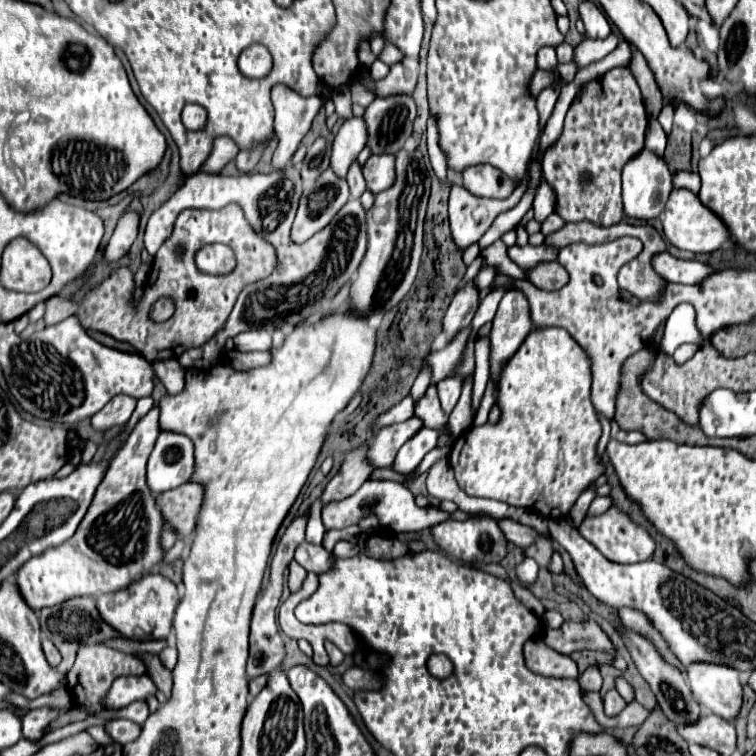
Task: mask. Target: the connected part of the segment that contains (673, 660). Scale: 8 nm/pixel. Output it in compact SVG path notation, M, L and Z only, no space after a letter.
M618 607L618 615L620 615L622 623L624 623L628 629L632 629L634 633L638 633L638 635L646 637L648 641L652 641L654 647L658 649L658 653L662 655L662 659L664 659L666 663L670 663L670 665L674 665L678 671L686 673L686 667L678 661L678 657L674 657L674 653L670 653L670 647L666 645L664 637L650 625L650 619L648 619L642 611L630 609L630 607Z

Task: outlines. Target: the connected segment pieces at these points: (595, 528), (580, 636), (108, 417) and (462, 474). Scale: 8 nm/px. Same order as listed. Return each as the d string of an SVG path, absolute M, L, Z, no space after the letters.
M612 505L606 513L598 515L598 517L590 517L586 515L582 519L582 523L578 525L578 533L592 543L606 559L614 561L614 563L640 563L646 559L652 559L654 555L654 539L650 537L650 533L636 525L620 507Z
M564 621L558 629L546 629L542 639L546 645L564 655L582 649L606 651L612 657L616 655L616 647L596 621Z
M118 395L114 397L114 401L110 401L110 405L106 405L106 409L102 409L102 413L96 413L92 417L92 427L98 431L106 431L114 425L124 425L130 419L134 407L136 407L134 397Z
M532 329L532 333L524 339L520 349L516 351L516 355L512 355L502 367L502 373L500 373L500 379L498 379L498 407L500 407L498 423L486 423L482 427L472 427L472 429L464 431L460 435L460 439L456 439L456 445L454 445L456 449L450 449L450 453L448 453L450 465L456 473L456 481L458 481L460 489L470 497L486 497L486 499L504 501L504 503L514 505L514 507L530 507L546 519L566 519L566 515L574 507L580 493L586 491L588 485L592 485L600 475L604 475L604 469L606 469L604 461L602 461L602 455L598 455L598 451L596 451L598 439L602 435L602 427L600 427L596 411L590 403L590 385L592 385L592 375L590 375L588 355L570 337L570 333L566 333L566 329Z

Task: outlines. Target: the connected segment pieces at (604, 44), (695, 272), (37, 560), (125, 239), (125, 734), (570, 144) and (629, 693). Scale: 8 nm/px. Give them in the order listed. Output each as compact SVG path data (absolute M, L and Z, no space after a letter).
M610 33L606 39L584 39L576 49L574 49L573 60L578 69L604 59L608 53L612 53L618 45L618 37Z
M660 253L654 257L654 269L672 283L684 285L700 285L706 277L714 275L714 267L700 261L682 261L672 257L670 253Z
M154 405L154 409L136 423L98 485L94 501L74 537L58 547L46 549L46 553L26 561L16 571L16 585L30 609L40 611L42 607L52 607L72 597L96 597L124 589L130 581L162 563L160 529L164 521L146 485L146 461L160 433L158 413L160 409Z
M126 211L120 217L116 231L108 243L106 257L108 259L120 259L130 249L130 245L134 243L136 235L138 235L138 227L140 227L140 215L136 211Z
M114 719L106 725L106 731L114 737L114 741L118 741L122 745L138 739L138 735L142 733L140 729L142 729L142 725L130 721L130 719Z
M628 67L610 69L602 77L584 85L584 89L574 99L574 103L570 105L570 109L566 113L564 129L562 129L558 141L554 141L554 145L550 149L546 149L544 161L542 161L544 177L556 191L556 213L566 223L574 223L574 221L582 221L582 219L588 219L592 223L606 225L606 227L620 223L620 219L624 215L622 213L622 181L620 181L622 167L636 153L642 151L646 125L648 125L648 115L644 109L644 99L642 99L640 87Z
M620 677L620 679L616 679L616 689L620 691L620 695L624 697L624 701L626 703L630 703L630 701L634 701L634 687L624 679L624 677Z

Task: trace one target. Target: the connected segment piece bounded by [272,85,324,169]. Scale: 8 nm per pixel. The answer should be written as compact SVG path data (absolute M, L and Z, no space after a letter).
M276 85L272 89L272 103L276 109L274 119L274 135L278 139L278 149L272 159L272 169L284 169L292 159L294 151L298 149L300 141L310 129L314 115L322 107L322 99L302 97L284 85Z

